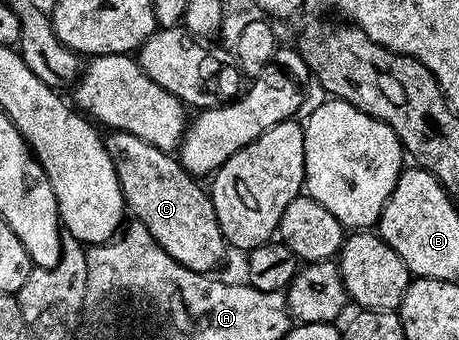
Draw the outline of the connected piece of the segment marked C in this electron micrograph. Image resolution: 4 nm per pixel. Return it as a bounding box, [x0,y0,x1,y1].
[105,130,228,273]

